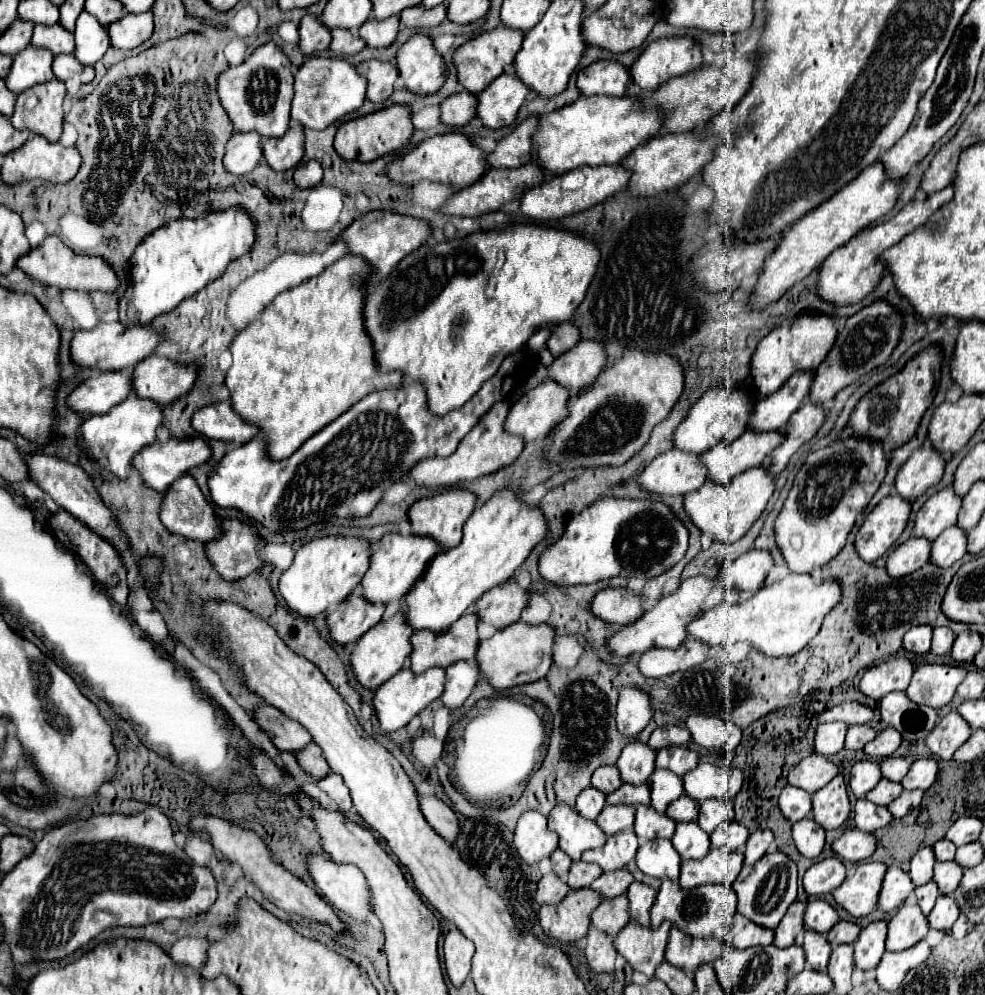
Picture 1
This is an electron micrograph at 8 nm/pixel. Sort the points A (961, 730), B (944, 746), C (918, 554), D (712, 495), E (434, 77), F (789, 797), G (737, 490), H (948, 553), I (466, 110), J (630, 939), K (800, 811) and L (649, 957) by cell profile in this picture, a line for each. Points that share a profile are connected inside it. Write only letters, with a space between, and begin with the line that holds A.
A B
C
D G
E
F K
H
I
J L

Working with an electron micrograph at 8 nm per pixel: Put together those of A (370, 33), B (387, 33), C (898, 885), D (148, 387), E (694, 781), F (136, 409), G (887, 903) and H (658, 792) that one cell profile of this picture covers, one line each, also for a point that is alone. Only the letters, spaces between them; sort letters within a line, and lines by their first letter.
A B
C G
D
E
F
H

